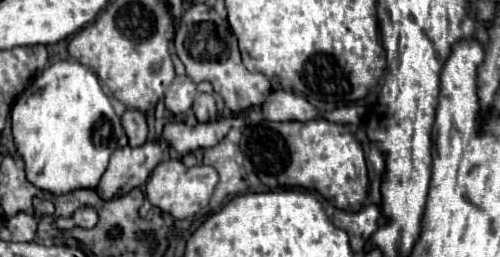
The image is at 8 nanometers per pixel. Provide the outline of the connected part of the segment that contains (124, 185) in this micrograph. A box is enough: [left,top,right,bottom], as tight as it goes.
[96,142,164,200]

